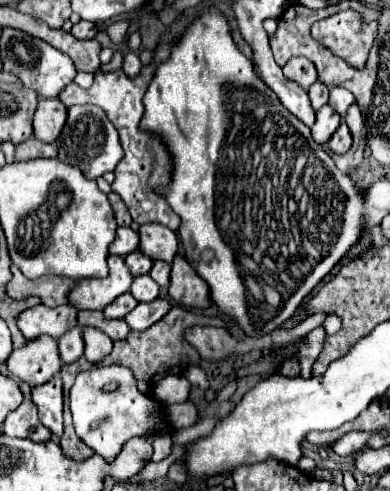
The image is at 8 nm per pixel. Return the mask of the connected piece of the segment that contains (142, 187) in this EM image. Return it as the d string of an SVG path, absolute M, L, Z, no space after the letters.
M161 44L155 52L155 58L149 66L141 68L141 76L137 78L127 78L123 70L113 70L113 72L103 72L103 70L97 70L95 74L95 82L91 88L81 88L77 86L75 82L71 82L65 92L61 92L61 102L65 106L73 106L73 104L97 104L101 106L111 124L117 128L119 132L119 138L121 138L121 146L125 150L125 156L123 160L117 164L115 168L115 180L111 184L113 192L117 192L123 202L127 204L129 208L129 214L133 218L133 222L137 224L163 224L171 230L177 232L179 228L179 216L169 208L169 204L153 192L151 186L155 186L155 182L169 182L169 170L171 170L171 160L169 160L169 152L165 152L165 146L153 138L153 134L145 134L139 130L139 120L143 116L143 94L149 86L149 80L153 78L153 72L155 72L155 66L165 60L169 56L169 44Z

